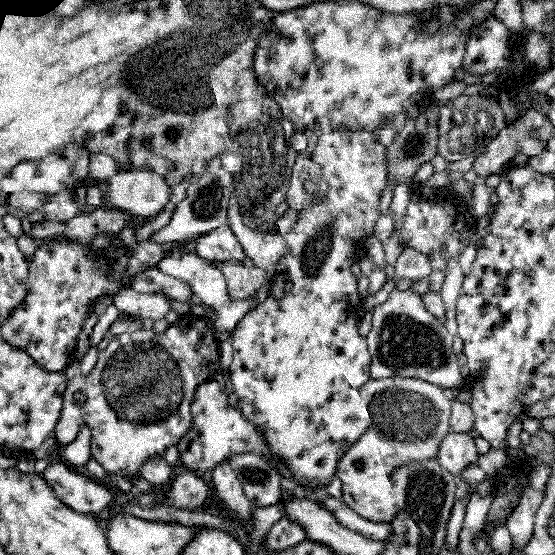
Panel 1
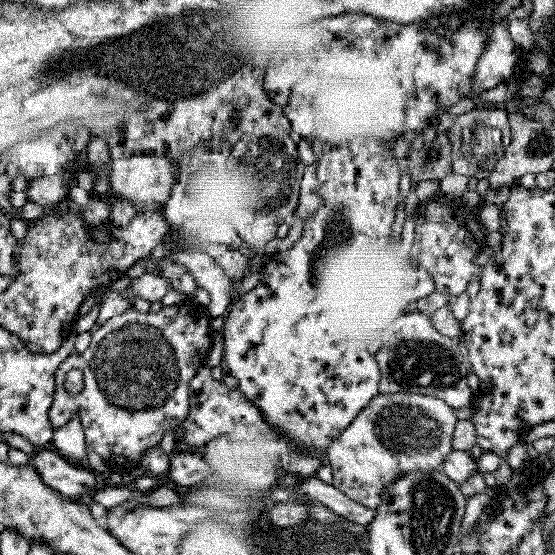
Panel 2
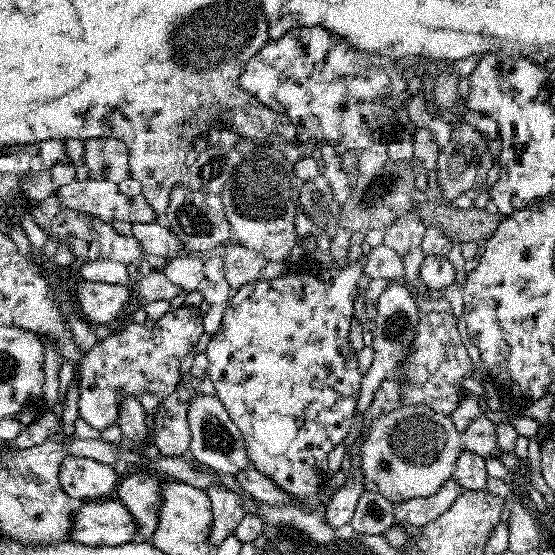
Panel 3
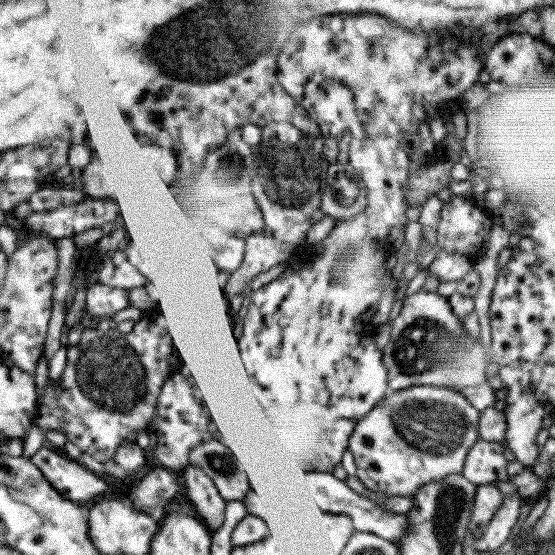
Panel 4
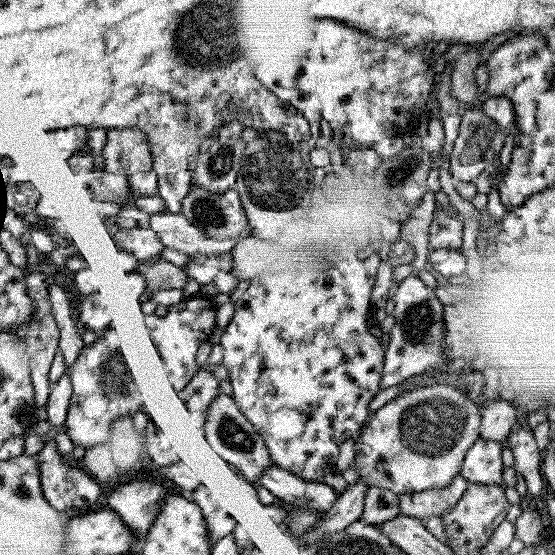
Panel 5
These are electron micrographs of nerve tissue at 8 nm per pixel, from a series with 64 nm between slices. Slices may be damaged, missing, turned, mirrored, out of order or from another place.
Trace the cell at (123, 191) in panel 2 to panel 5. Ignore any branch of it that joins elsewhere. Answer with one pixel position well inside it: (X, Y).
(125, 150)

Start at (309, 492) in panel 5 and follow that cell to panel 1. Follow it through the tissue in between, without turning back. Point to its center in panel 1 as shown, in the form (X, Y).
(318, 523)

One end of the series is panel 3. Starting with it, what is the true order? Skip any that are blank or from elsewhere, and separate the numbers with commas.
3, 5, 4, 1, 2

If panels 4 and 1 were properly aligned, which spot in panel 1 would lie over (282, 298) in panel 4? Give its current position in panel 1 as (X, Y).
(270, 322)

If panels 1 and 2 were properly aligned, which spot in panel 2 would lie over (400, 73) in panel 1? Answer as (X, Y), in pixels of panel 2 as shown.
(407, 89)

